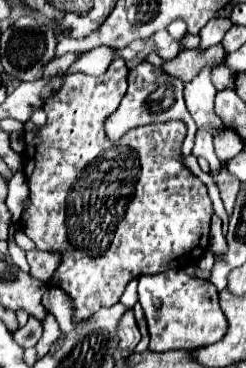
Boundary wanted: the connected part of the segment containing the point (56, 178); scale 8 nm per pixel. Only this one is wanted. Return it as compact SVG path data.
M117 57L101 77L89 77L83 73L69 75L63 89L55 97L51 97L47 101L47 105L43 107L43 111L49 115L49 121L47 121L47 125L41 127L41 131L35 139L35 169L29 173L29 203L31 205L29 205L29 209L23 211L23 217L21 217L23 231L29 239L33 239L37 249L61 255L61 263L55 269L55 273L51 275L49 287L57 287L63 293L67 293L67 297L73 303L73 323L81 323L81 321L89 319L101 307L115 305L121 299L127 283L139 275L145 275L145 273L155 275L155 273L161 273L167 269L179 269L179 267L189 267L189 265L197 263L197 259L201 259L205 255L207 245L209 245L209 227L211 227L211 217L215 211L213 211L213 203L207 195L207 187L199 181L199 177L191 175L191 171L187 167L183 167L183 163L181 163L181 141L185 139L185 123L167 121L167 123L135 127L135 129L127 131L117 141L107 139L107 135L103 133L103 115L113 113L127 91L127 71L129 69L127 69L125 61L121 57Z

